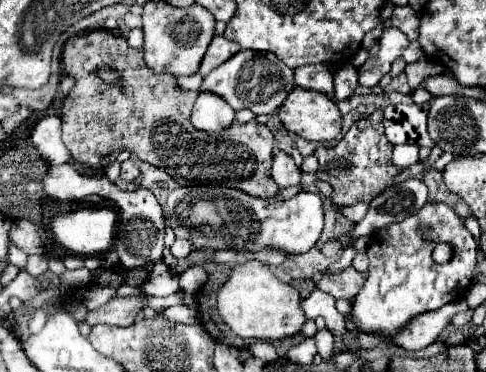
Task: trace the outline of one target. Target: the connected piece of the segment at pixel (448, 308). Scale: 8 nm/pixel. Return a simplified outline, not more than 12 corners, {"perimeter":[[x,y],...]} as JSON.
{"perimeter":[[467,302],[423,312],[393,338],[393,344],[419,352],[445,338]]}

